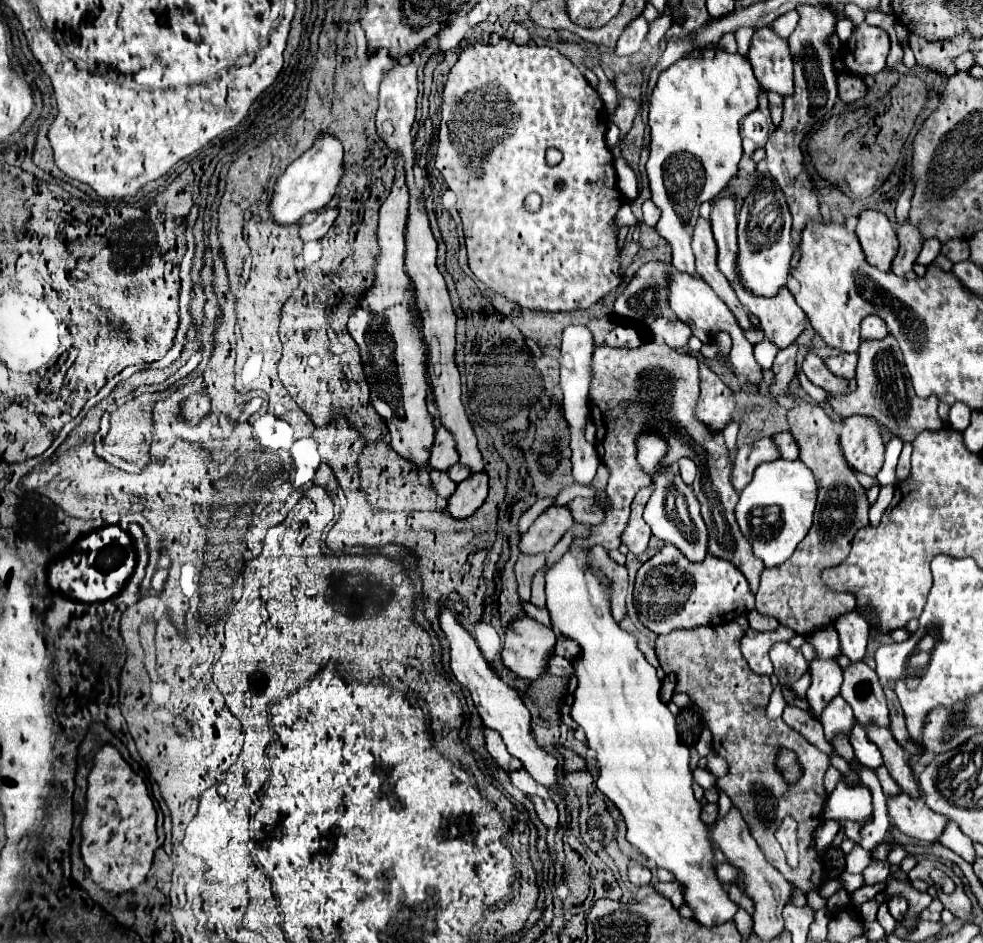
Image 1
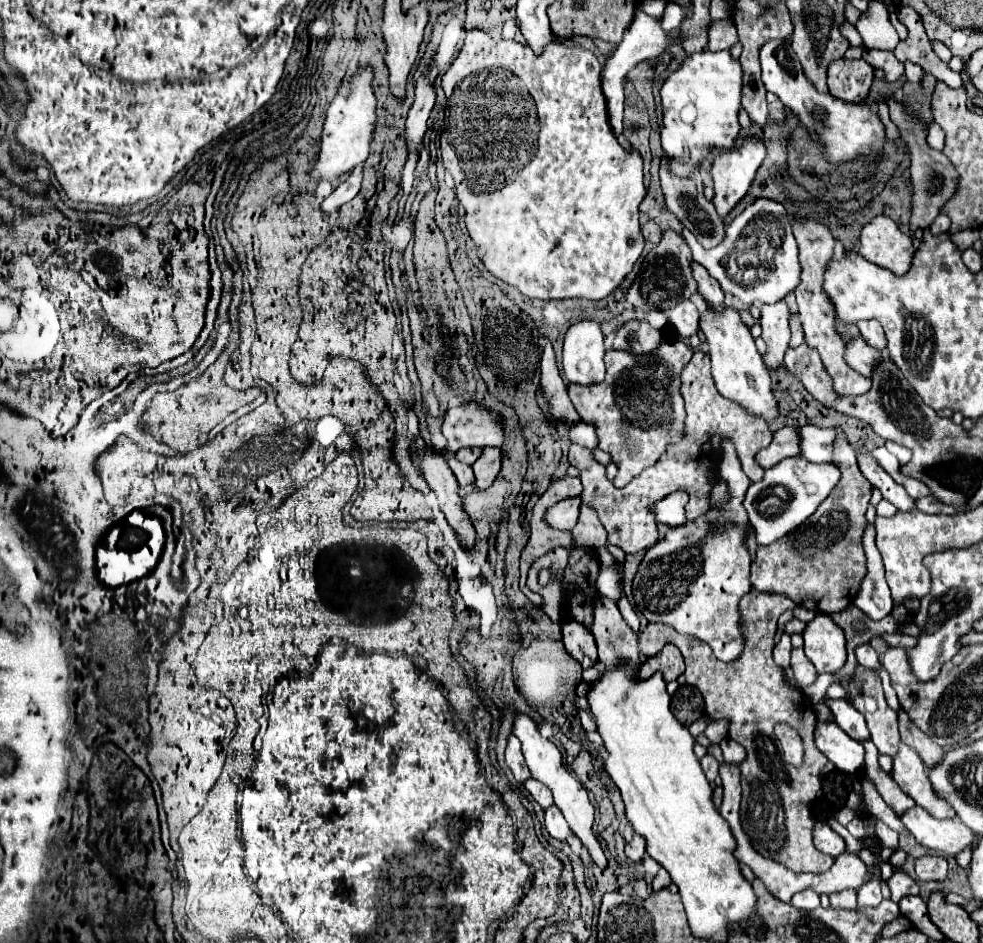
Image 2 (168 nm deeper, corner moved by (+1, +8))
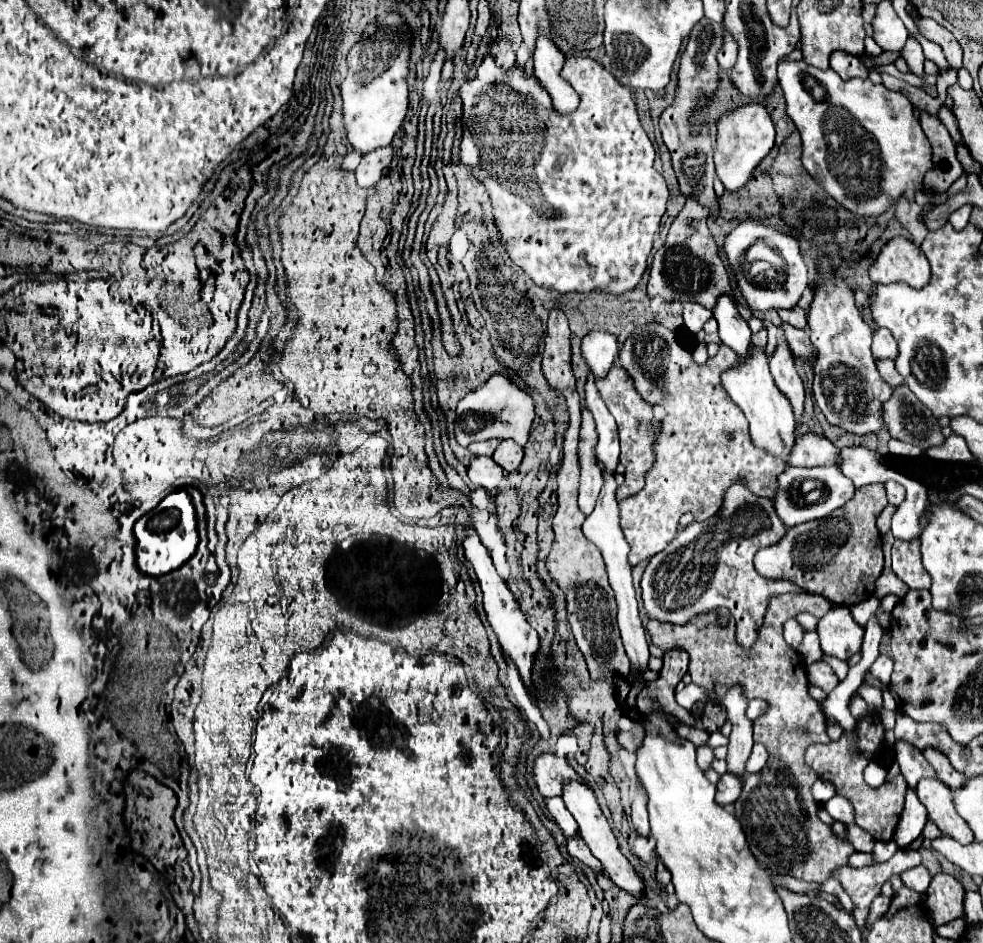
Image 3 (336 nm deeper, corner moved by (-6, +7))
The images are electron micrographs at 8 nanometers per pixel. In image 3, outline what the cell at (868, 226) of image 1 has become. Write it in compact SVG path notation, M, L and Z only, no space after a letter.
M894 237L870 267L870 279L876 285L906 283L912 289L922 289L930 281L930 265L920 247L904 237Z

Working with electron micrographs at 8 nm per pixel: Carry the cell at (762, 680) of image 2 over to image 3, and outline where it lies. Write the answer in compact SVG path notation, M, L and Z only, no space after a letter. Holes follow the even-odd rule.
M786 593L786 595L772 597L770 605L768 605L768 611L764 615L764 623L758 629L758 639L750 649L742 649L736 643L735 620L725 608L700 613L698 617L692 617L684 625L674 625L674 623L664 623L664 621L650 619L648 627L646 627L654 645L662 647L664 651L680 649L680 651L688 653L688 657L690 657L688 671L692 675L692 681L696 685L704 687L708 691L710 699L716 701L718 697L722 697L722 693L726 693L726 689L730 689L732 683L738 683L738 685L744 687L748 699L764 699L768 703L768 711L754 721L754 741L762 743L768 749L768 755L770 755L768 765L758 775L750 775L744 781L744 789L742 789L742 793L740 793L740 797L734 805L736 807L736 819L740 821L740 825L746 833L746 839L748 839L748 845L750 845L754 857L764 867L776 869L780 873L792 875L792 877L808 881L808 883L824 883L826 879L830 879L836 869L846 865L848 857L854 853L854 847L848 841L838 839L832 833L832 829L826 823L822 823L816 815L818 803L814 801L814 797L810 793L810 787L818 779L818 775L804 763L804 751L810 743L828 739L828 735L826 735L826 717L822 713L820 703L814 701L806 693L806 685L808 685L806 663L782 639L782 625L788 617L798 615L802 611L816 611L822 617L826 613L826 609L830 609L830 607L832 607L832 603L826 597L818 597L818 595ZM718 614L729 617L729 623L726 627L718 625Z

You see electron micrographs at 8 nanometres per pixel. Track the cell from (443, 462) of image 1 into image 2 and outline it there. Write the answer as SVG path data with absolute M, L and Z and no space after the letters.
M475 400L449 408L445 412L445 420L441 426L443 436L447 438L449 452L455 454L465 446L501 446L503 444L503 428L499 418L485 410Z

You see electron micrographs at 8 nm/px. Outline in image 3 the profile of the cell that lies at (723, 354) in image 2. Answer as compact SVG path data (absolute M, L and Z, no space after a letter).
M756 347L752 349L752 357L740 357L738 367L726 371L722 375L722 383L728 391L728 395L740 405L740 409L744 411L748 423L750 423L750 439L752 443L766 451L768 455L782 459L784 463L788 461L796 435L796 421L794 421L794 413L790 409L790 403L786 401L786 397L782 397L782 393L778 393L774 379L770 377L768 371L768 357L758 351Z

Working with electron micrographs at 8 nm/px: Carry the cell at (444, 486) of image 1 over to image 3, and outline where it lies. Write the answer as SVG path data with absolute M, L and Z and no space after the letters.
M474 457L468 467L468 477L476 487L492 491L502 485L504 469L492 457Z

